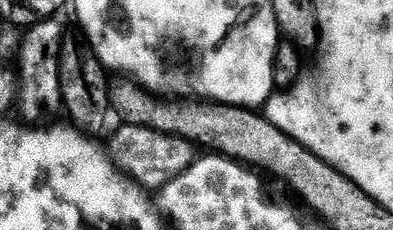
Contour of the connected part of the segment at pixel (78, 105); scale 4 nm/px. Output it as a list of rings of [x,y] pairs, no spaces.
[[[66,33],[61,36],[61,60],[59,61],[59,81],[64,114],[69,114],[72,124],[91,137],[112,136],[123,126],[121,119],[110,108],[109,87],[97,87],[107,76],[106,68],[97,60],[93,46],[84,34]]]

